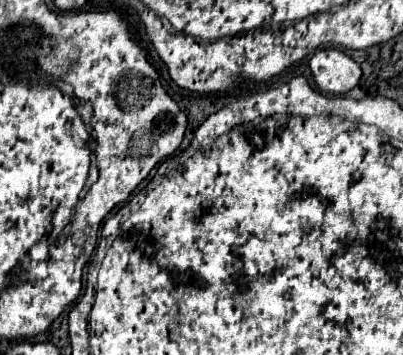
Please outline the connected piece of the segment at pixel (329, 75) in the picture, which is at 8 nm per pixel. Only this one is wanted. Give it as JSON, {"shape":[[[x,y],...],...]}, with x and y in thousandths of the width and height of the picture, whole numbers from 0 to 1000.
{"shape":[[[784,141],[764,175],[784,242],[809,265],[859,265],[868,259],[893,214],[893,186],[844,141]]]}

